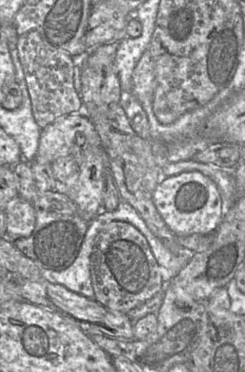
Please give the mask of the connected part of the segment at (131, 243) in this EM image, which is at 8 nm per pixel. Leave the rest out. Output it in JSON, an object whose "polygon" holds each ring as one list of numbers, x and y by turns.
{"polygon":[[111,221,96,235,90,256,90,276,95,300,109,310,124,314,144,304,158,292,165,292,169,284,162,280,158,263,145,236,135,226,123,221]]}

